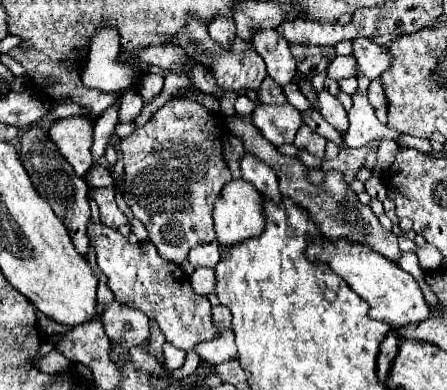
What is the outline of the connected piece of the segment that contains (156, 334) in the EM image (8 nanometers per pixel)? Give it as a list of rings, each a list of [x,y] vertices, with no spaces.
[[[150,322],[150,334],[152,334],[152,342],[150,342],[152,350],[162,350],[162,346],[164,346],[166,338],[164,338],[164,334],[158,330],[156,322]]]

